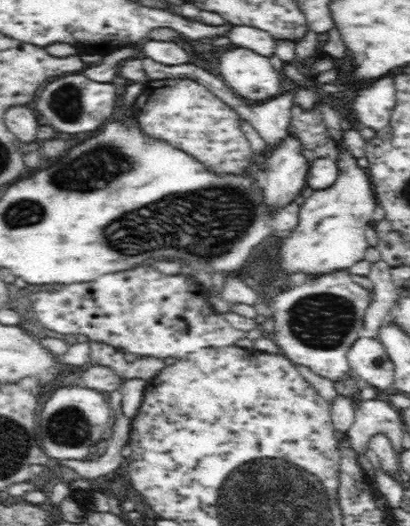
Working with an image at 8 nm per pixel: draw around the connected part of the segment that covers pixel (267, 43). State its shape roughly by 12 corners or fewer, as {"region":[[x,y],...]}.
{"region":[[234,26],[226,35],[231,46],[251,49],[268,58],[276,38],[267,31]]}

